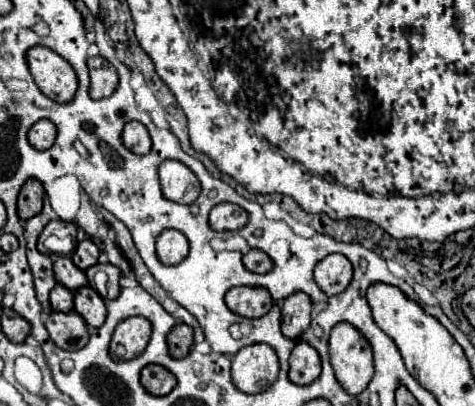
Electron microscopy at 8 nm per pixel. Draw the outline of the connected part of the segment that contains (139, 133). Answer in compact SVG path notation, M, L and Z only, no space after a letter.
M130 121L130 123L124 125L122 143L124 143L126 149L130 149L136 155L146 155L150 151L150 147L152 147L148 129L138 121Z

